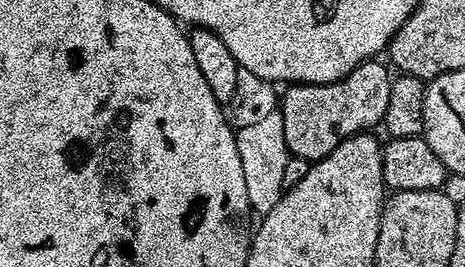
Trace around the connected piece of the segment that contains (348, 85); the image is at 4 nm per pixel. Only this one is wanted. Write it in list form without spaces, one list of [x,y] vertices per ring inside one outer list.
[[[377,58],[365,60],[355,66],[351,74],[330,84],[295,84],[284,89],[279,111],[290,156],[310,162],[322,160],[339,142],[369,132],[384,121],[393,80],[389,76],[390,69],[381,62]]]

